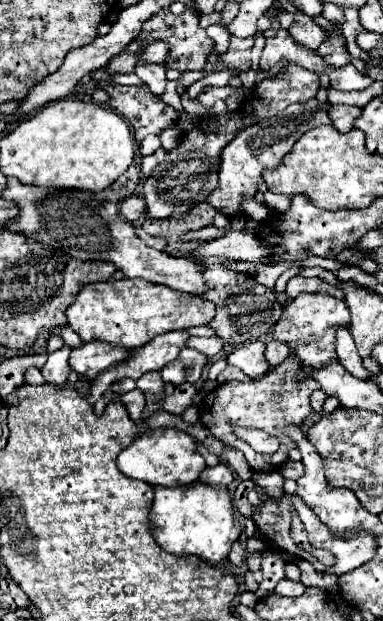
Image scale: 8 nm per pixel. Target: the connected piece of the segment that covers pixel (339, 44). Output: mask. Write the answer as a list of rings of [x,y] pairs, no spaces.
[[[327,32],[327,38],[323,40],[323,44],[315,50],[331,68],[343,68],[345,64],[351,62],[351,56],[347,52],[345,46],[345,38],[341,34],[331,34]]]

